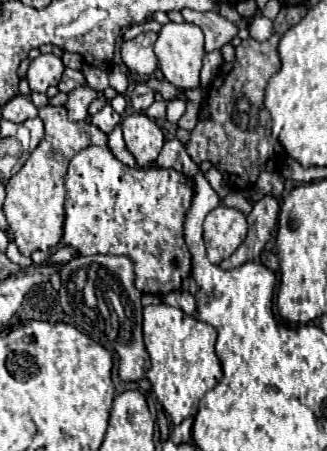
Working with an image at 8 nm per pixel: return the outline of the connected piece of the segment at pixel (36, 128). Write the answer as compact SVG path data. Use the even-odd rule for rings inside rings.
M41 118L27 120L27 122L25 122L25 126L29 128L29 132L31 132L31 138L35 138L35 142L39 142L39 138L43 138L45 130L43 130L43 122L41 122Z

